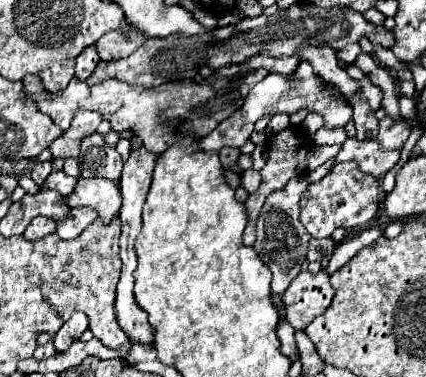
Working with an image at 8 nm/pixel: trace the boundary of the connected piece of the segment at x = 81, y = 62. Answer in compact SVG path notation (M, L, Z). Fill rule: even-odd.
M90 46L90 50L84 50L76 58L76 78L80 82L86 82L92 76L92 72L96 70L98 62L100 62L100 58L98 58L98 52L96 52L96 46Z

